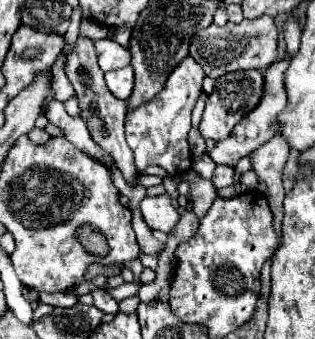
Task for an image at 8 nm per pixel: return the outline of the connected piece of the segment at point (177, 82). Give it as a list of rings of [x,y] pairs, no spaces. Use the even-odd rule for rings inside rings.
[[[184,58],[168,76],[162,94],[156,94],[154,100],[144,102],[138,110],[130,110],[126,116],[126,142],[134,152],[134,162],[140,172],[148,166],[160,166],[170,176],[182,176],[192,166],[192,154],[188,144],[188,132],[192,128],[192,108],[202,94],[204,70],[194,58]]]

